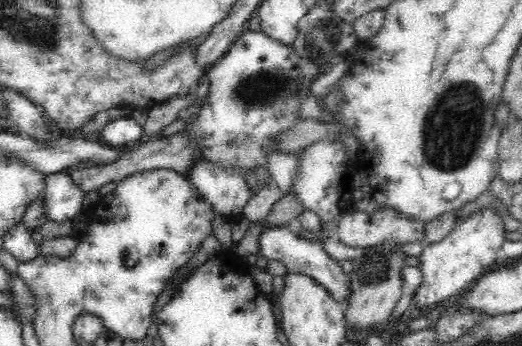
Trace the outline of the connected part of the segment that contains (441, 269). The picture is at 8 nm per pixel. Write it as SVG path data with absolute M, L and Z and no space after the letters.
M482 208L458 222L457 227L453 227L453 231L440 242L424 245L423 251L417 256L419 265L416 267L421 270L423 277L413 295L415 305L419 309L441 306L446 299L456 299L469 290L479 277L495 265L495 253L502 248L506 234L499 212L493 208Z

